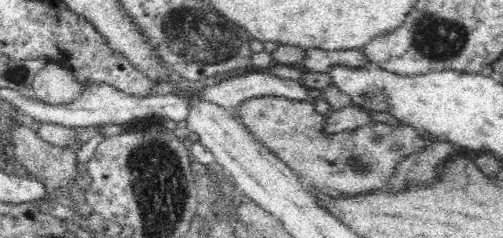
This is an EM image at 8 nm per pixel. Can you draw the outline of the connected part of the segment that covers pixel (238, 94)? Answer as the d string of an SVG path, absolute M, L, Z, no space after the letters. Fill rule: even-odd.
M248 72L244 76L229 77L213 87L205 87L193 94L196 99L204 99L231 110L253 97L275 96L305 101L310 99L308 91L309 88L297 80L281 79L262 72Z

